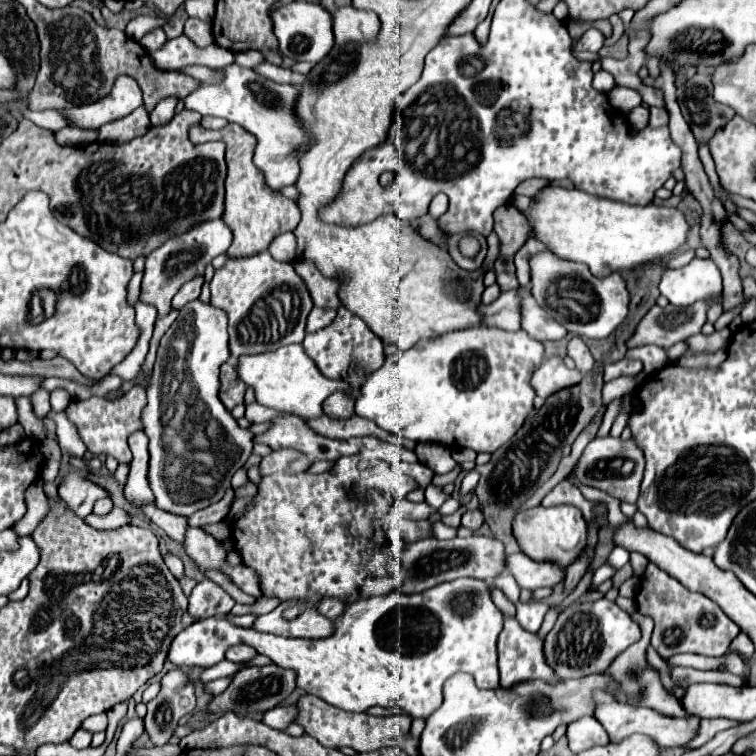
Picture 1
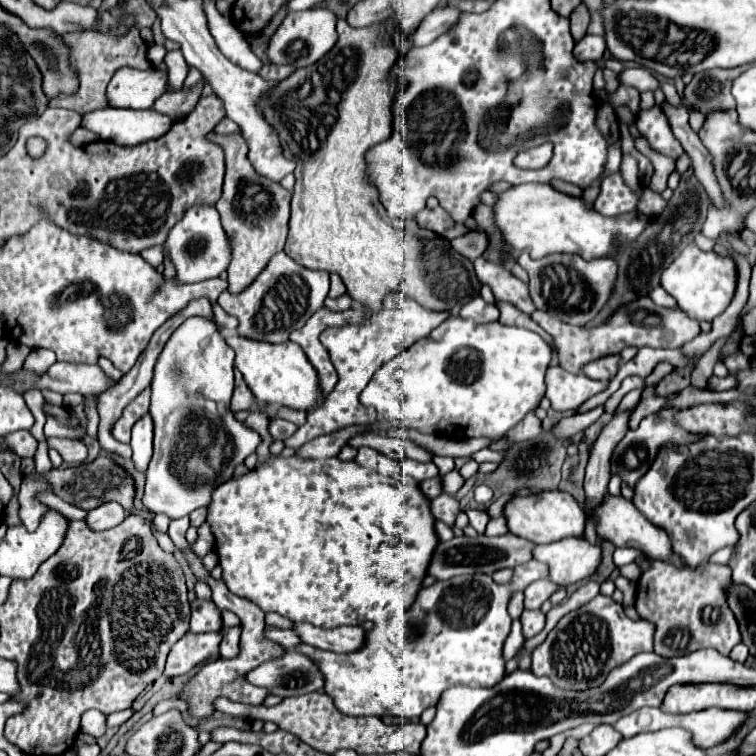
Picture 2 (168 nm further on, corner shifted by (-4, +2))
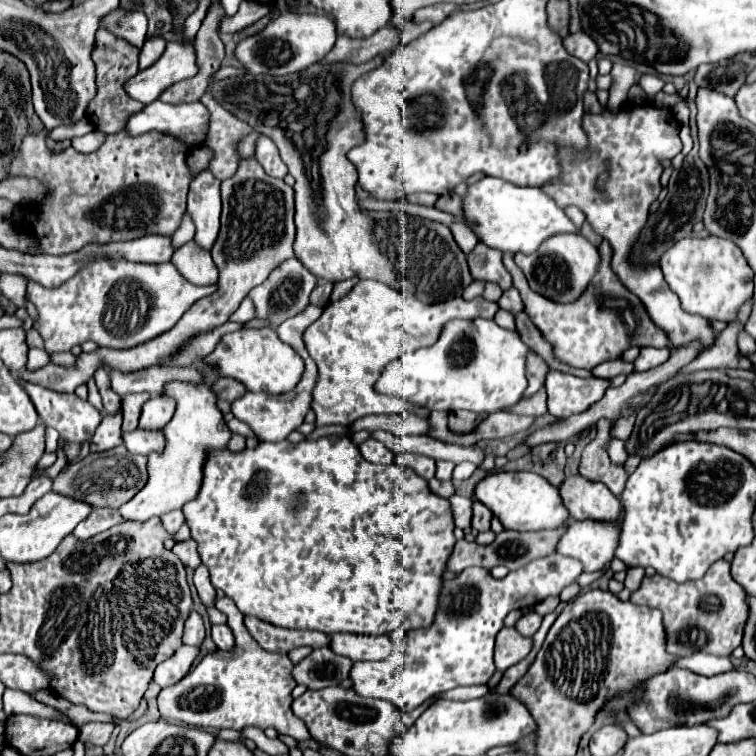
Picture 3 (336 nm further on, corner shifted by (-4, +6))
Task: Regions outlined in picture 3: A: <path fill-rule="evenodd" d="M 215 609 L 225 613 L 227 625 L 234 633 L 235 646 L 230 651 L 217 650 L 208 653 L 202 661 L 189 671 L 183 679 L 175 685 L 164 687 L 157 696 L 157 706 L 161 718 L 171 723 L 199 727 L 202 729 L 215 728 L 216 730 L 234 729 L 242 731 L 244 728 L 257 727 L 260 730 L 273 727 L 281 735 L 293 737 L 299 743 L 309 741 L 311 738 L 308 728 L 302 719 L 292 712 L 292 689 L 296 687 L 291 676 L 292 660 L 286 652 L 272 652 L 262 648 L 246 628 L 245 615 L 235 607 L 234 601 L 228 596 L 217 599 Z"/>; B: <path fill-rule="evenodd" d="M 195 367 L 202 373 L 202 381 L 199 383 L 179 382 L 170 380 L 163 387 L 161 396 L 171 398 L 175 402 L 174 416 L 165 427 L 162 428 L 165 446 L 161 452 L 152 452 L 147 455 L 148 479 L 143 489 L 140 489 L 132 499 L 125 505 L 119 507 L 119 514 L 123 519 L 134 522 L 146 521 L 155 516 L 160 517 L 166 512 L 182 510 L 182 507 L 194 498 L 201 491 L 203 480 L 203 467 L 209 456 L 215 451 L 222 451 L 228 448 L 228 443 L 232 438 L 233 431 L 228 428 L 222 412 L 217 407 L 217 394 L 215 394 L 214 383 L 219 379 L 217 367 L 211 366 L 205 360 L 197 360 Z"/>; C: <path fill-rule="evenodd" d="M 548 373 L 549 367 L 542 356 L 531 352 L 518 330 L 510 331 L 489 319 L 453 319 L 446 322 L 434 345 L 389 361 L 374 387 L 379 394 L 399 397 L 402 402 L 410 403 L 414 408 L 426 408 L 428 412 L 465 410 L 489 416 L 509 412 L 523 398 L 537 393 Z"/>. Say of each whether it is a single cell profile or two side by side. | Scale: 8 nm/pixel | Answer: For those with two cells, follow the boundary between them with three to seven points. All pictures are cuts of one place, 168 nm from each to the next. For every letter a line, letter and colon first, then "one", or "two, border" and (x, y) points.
A: one
B: one
C: two, border (531, 352), (526, 359), (526, 378), (528, 382), (523, 392), (525, 396)

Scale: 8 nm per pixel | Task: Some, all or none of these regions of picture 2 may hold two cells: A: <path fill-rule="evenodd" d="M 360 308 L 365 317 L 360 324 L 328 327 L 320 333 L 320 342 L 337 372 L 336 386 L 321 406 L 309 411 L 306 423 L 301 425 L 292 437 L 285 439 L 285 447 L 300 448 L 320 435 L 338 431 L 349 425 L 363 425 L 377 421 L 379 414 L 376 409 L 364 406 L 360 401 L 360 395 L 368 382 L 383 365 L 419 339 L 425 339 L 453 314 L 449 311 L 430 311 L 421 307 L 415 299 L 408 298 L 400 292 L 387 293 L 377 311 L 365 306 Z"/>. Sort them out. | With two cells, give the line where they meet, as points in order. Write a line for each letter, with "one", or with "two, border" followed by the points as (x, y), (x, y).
A: one

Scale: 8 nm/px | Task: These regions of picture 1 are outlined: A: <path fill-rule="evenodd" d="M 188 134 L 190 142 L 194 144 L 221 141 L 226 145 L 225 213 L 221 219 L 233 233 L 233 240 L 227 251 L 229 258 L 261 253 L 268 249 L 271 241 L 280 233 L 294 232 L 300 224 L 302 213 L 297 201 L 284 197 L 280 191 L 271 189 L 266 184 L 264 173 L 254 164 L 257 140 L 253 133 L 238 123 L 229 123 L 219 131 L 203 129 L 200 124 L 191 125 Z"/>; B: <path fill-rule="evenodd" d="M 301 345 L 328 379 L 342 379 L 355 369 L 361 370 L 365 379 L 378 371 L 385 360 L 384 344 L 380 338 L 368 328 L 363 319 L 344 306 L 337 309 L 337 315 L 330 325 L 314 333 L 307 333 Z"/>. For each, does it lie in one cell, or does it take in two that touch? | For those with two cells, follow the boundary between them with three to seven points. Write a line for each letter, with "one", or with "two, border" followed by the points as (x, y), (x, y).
A: one
B: one

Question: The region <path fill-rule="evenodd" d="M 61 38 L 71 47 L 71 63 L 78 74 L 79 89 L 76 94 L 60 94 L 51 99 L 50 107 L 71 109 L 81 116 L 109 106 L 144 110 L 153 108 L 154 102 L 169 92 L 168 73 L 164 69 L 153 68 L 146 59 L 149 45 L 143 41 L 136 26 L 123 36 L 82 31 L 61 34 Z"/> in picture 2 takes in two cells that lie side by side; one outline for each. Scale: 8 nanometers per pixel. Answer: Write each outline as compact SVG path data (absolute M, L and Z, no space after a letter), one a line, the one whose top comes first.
M136 26L123 36L82 31L73 32L73 34L61 34L61 38L68 47L71 47L71 63L73 63L78 74L79 89L76 94L60 94L59 97L51 99L48 104L53 108L71 109L81 116L91 114L91 111L108 108L107 85L109 85L116 71L122 68L146 70L152 67L146 59L149 45L143 41Z
M153 67L146 70L122 68L107 85L109 106L125 109L153 108L154 102L167 92L168 73Z

